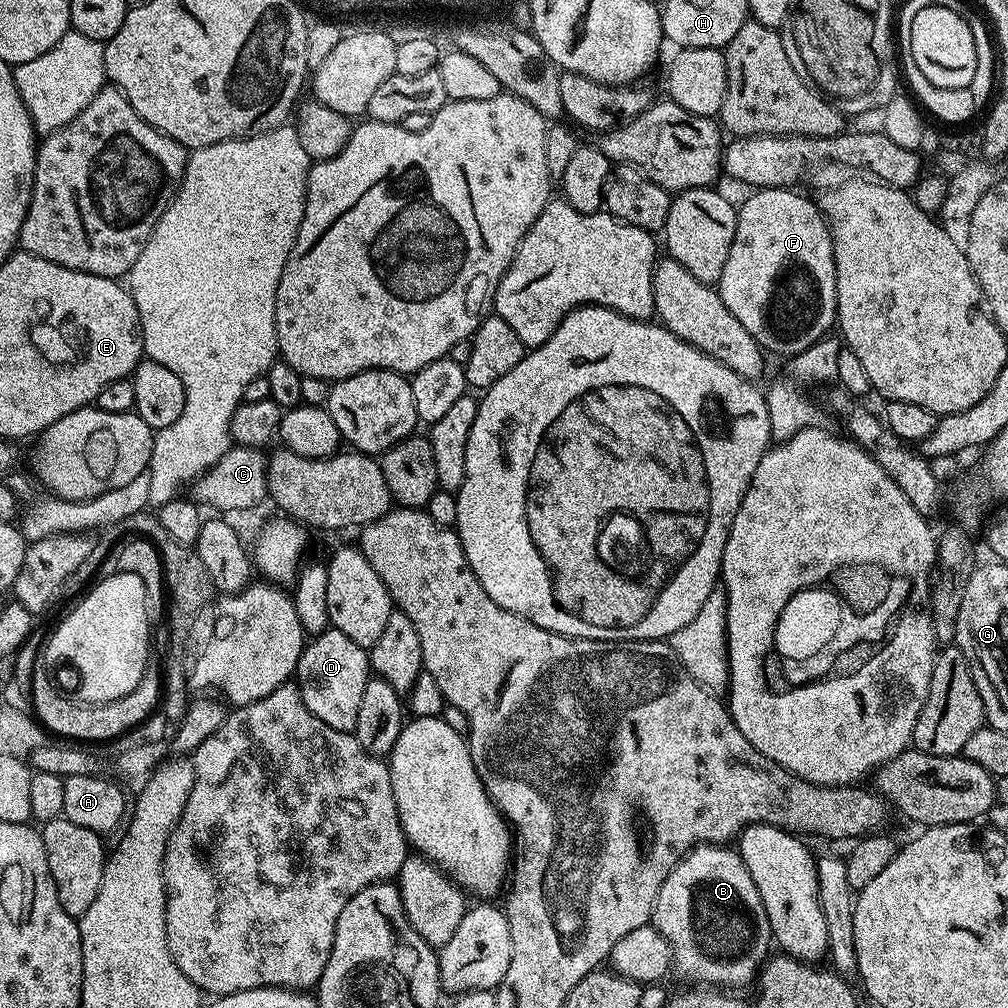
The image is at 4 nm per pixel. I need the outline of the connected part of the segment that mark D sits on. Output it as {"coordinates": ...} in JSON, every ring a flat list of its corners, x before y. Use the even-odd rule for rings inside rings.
{"coordinates":[[329,626,305,643,304,653,298,658,294,683,300,689,302,702,306,702,306,710,310,710,314,718,322,718,322,722,326,722,326,726,334,730,355,733,358,705,362,703,362,694,366,691,366,682,369,678,370,656,366,649,358,646,358,642,353,642,351,638,346,638,342,630]]}

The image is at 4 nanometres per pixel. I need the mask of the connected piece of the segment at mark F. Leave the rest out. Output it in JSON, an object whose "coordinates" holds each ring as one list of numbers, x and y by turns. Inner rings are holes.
{"coordinates":[[762,188,739,205,734,242,718,281,718,291,726,310,750,330,765,353,777,352,791,358,829,335,836,324,836,267,832,230,815,199,807,200,800,190]]}

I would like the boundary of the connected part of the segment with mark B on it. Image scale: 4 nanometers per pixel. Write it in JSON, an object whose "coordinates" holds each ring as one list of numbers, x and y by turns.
{"coordinates":[[701,844,686,853,666,882,662,882,656,904,652,907,650,923,663,934,670,946,675,975,685,976,688,982,699,982,704,986,751,985,764,961,769,959,768,947,774,944,772,927,762,906,758,886,754,886,750,870,746,870,739,851,732,846]]}

